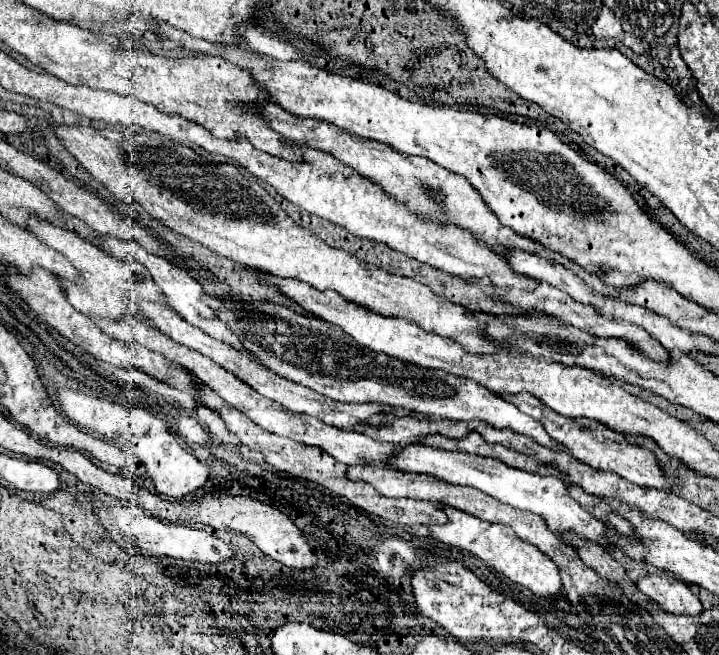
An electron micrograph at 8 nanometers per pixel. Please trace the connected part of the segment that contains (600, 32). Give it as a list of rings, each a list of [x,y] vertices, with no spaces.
[[[602,7],[596,23],[592,25],[592,31],[594,31],[594,37],[598,37],[598,39],[602,39],[602,37],[614,37],[614,39],[626,43],[632,51],[646,53],[646,49],[642,47],[642,41],[636,39],[636,37],[632,39],[628,33],[624,33],[622,27],[620,27],[620,23],[618,23],[618,19],[614,17],[614,13],[608,7]]]

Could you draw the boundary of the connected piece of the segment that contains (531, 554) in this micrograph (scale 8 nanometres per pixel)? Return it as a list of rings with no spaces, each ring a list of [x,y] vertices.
[[[448,507],[448,517],[450,517],[450,521],[446,525],[430,527],[430,535],[436,541],[470,551],[474,557],[486,561],[496,571],[504,573],[510,581],[528,587],[538,597],[546,597],[546,599],[562,597],[564,587],[562,587],[562,577],[560,577],[558,565],[550,557],[540,553],[540,549],[536,549],[534,545],[516,537],[516,533],[508,525],[486,523],[486,521],[480,521],[480,519],[476,519],[464,511],[452,509],[452,507]]]

